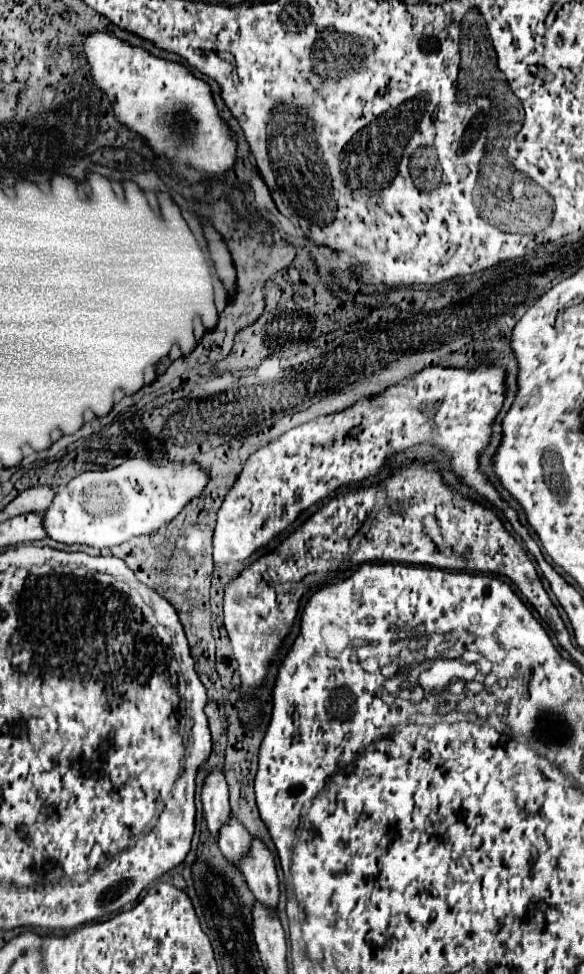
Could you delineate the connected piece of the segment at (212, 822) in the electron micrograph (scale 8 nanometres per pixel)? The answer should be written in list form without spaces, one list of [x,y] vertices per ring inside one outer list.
[[[214,771],[206,777],[206,785],[202,789],[202,805],[204,805],[208,831],[218,841],[222,825],[226,825],[230,821],[228,787],[226,787],[222,771]]]

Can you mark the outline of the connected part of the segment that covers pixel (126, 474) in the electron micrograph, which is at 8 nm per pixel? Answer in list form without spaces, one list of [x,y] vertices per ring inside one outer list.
[[[126,459],[114,469],[86,471],[72,479],[56,493],[52,507],[44,513],[44,527],[48,537],[60,543],[86,543],[96,549],[114,547],[168,525],[188,503],[202,497],[210,479],[210,471],[200,463],[172,461],[160,467],[146,459]]]

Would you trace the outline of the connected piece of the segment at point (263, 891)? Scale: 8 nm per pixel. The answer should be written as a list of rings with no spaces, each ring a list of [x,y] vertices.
[[[252,841],[252,855],[248,855],[248,863],[240,867],[250,891],[268,911],[278,911],[280,903],[280,883],[274,867],[272,853],[260,841]]]

